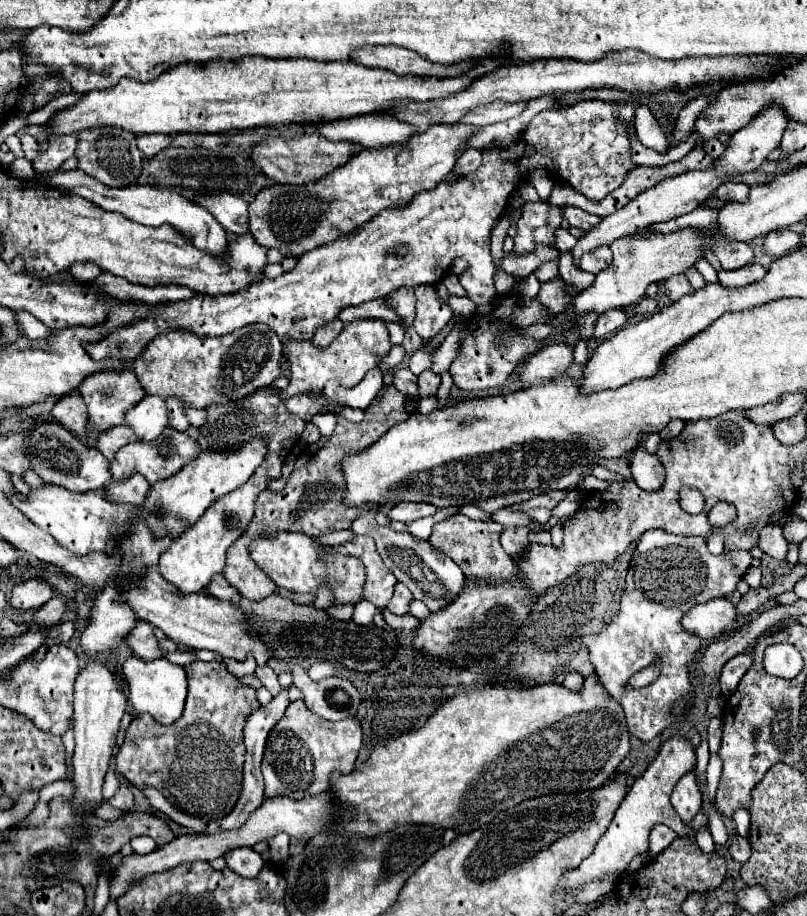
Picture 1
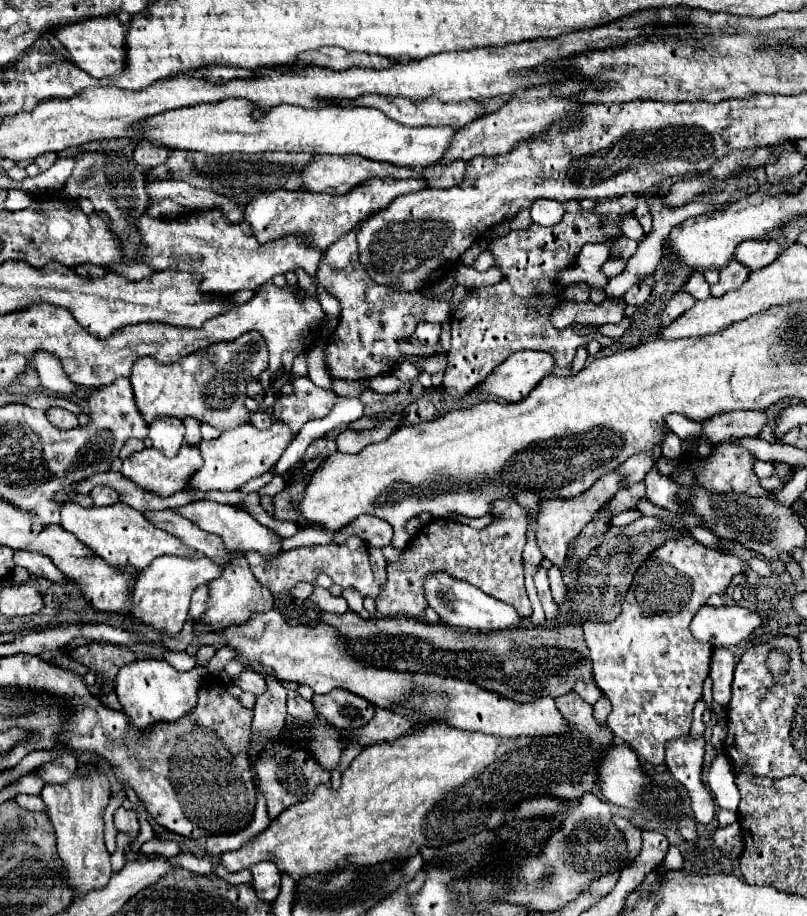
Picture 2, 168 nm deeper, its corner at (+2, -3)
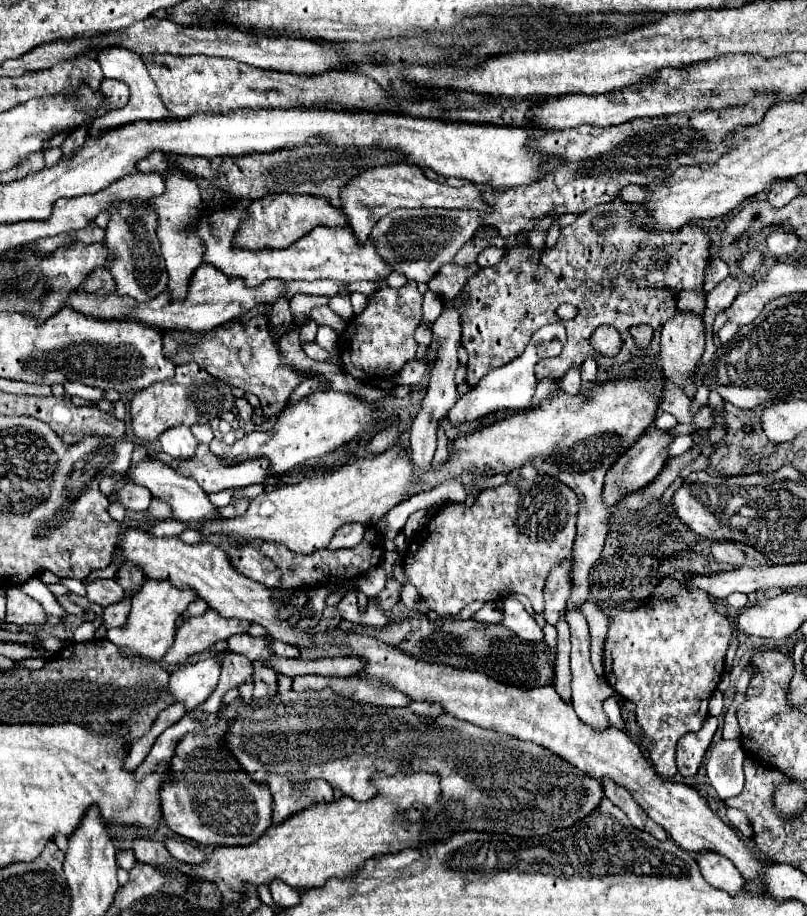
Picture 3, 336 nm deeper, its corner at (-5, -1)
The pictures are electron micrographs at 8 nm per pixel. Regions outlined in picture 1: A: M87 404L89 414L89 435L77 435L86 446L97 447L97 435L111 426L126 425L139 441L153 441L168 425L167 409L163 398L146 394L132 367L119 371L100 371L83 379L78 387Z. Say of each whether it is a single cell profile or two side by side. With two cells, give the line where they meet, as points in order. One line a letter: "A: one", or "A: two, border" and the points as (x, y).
A: two, border (147, 394), (122, 414), (123, 424)

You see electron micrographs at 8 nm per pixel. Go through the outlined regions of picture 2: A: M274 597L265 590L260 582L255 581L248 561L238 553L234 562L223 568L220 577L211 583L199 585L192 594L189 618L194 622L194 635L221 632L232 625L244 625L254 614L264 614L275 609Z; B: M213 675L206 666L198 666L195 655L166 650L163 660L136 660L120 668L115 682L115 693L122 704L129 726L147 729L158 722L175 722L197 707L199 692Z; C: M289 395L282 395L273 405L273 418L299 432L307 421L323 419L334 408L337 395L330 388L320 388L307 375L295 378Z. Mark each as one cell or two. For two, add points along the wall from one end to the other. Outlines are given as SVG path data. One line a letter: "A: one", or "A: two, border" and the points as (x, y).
A: two, border (207, 584), (208, 596), (205, 600), (205, 607), (195, 622)
B: two, border (162, 660), (169, 662), (182, 671), (190, 670), (197, 666)
C: one

